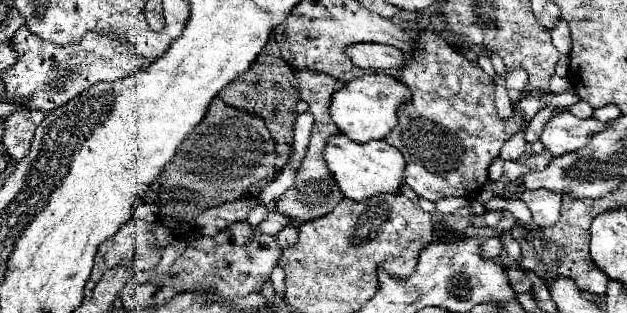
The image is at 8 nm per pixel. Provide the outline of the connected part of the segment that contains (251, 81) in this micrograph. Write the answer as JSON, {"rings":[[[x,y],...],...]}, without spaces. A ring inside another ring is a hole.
{"rings":[[[270,39],[268,45],[264,45],[262,55],[252,63],[252,67],[244,75],[240,75],[236,81],[232,81],[228,87],[224,87],[218,93],[218,97],[222,97],[222,101],[226,101],[228,105],[232,105],[236,109],[244,109],[266,121],[266,125],[276,141],[276,153],[278,153],[276,167],[282,169],[288,161],[290,145],[292,145],[292,137],[294,137],[298,95],[296,95],[294,71],[292,71],[292,67],[288,67],[288,63],[282,61],[276,39]]]}

